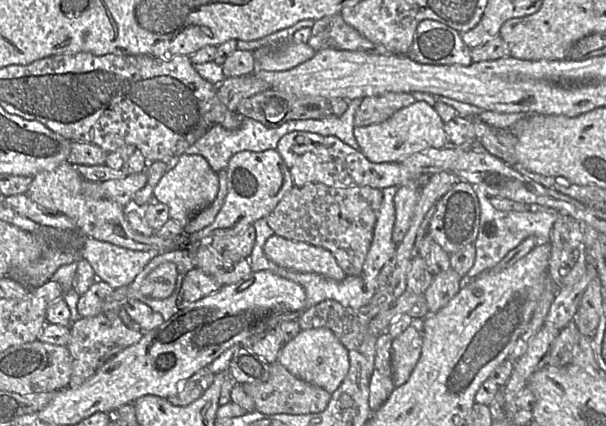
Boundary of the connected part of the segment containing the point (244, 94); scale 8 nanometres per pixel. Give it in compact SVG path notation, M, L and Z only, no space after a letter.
M250 73L226 78L218 86L218 96L230 111L235 112L242 100L267 90L270 90L269 84L257 78L254 73Z

